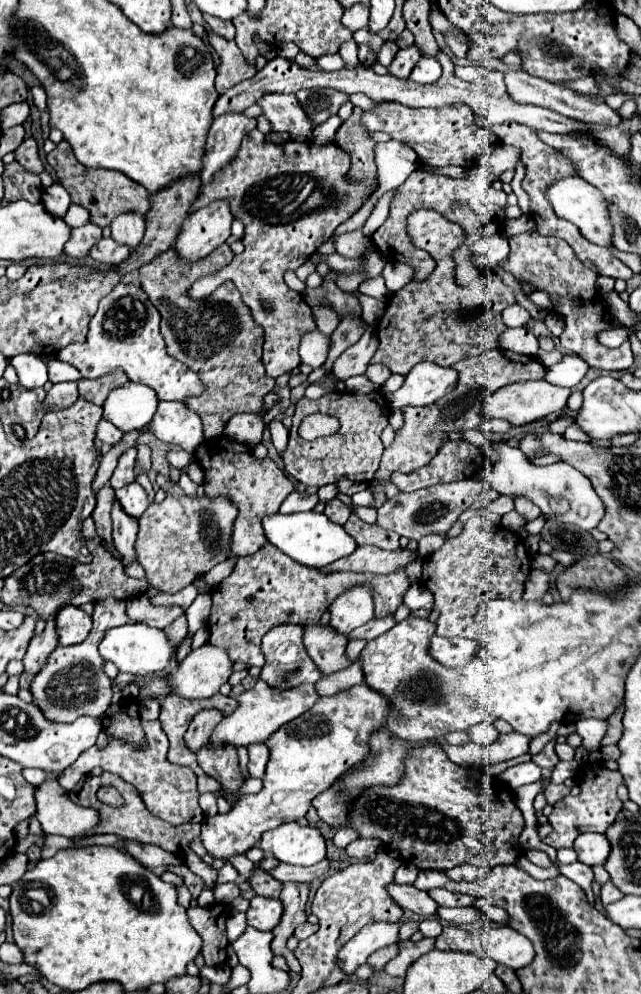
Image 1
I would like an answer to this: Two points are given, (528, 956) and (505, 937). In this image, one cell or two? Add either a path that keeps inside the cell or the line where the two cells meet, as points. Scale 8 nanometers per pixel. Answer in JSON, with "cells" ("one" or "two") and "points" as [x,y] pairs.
{"cells":"one","points":[[527,954]]}

